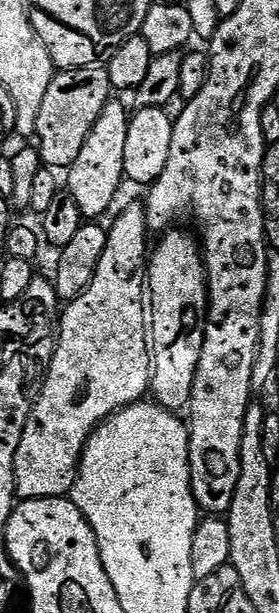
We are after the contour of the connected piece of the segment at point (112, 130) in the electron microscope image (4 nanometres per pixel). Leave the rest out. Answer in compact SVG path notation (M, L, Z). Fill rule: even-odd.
M111 100L100 112L100 120L96 120L92 132L88 135L88 141L80 151L80 156L68 168L70 183L68 189L79 204L79 210L83 219L98 220L101 214L110 210L110 205L118 198L118 189L126 178L124 172L124 147L128 141L128 124L132 114L126 106L118 100Z

